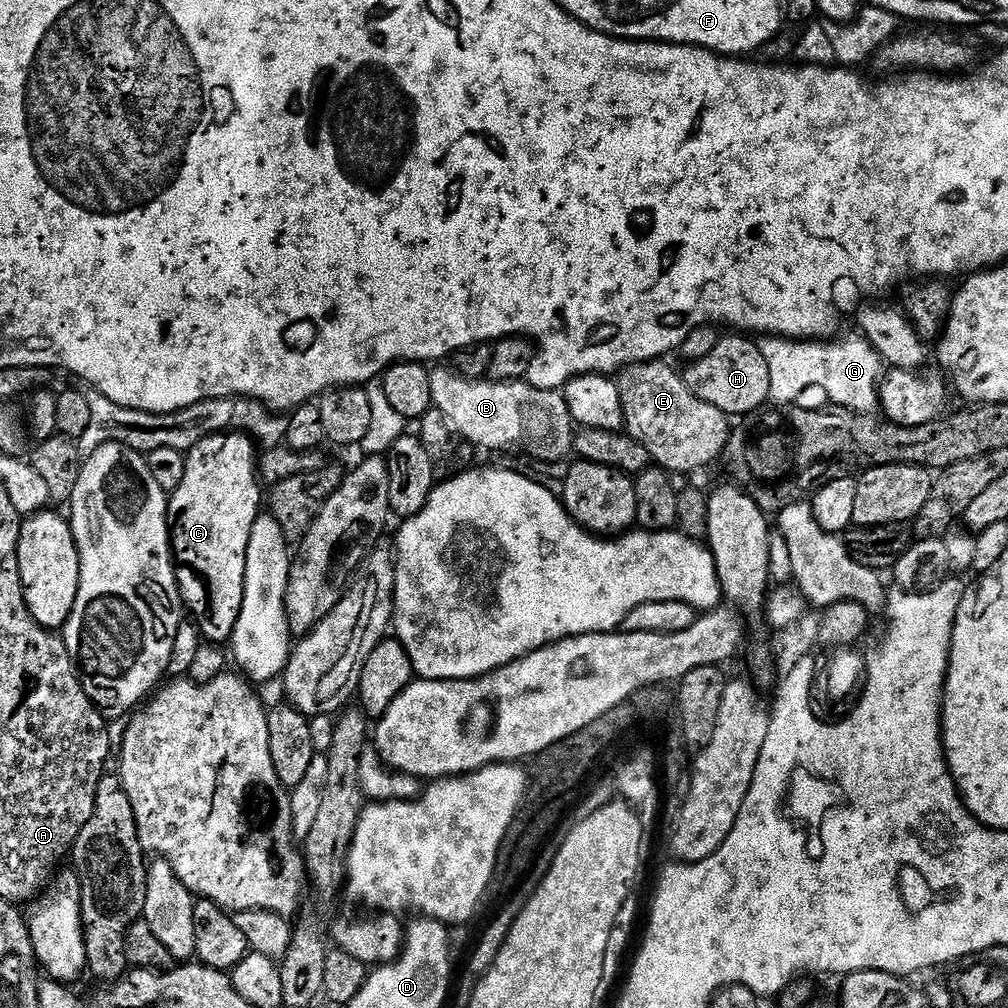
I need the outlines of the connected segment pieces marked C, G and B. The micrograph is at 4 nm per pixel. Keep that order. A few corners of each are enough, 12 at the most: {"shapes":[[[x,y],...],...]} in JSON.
{"shapes":[[[202,438],[168,501],[176,586],[205,641],[231,641],[258,452]],[[863,335],[763,337],[769,401],[822,386],[835,407],[880,407],[882,359]],[[428,377],[432,407],[492,452],[573,455],[563,391]]]}

